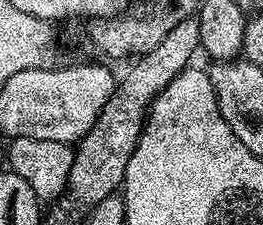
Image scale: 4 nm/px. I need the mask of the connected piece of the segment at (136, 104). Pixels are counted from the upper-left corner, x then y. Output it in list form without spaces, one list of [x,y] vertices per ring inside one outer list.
[[[197,17],[186,18],[156,48],[141,55],[133,63],[134,67],[127,72],[115,85],[110,93],[110,98],[104,104],[104,108],[98,111],[96,124],[85,134],[81,142],[77,143],[72,154],[70,164],[70,176],[68,179],[68,194],[78,206],[93,208],[105,198],[111,197],[114,190],[123,185],[128,168],[128,160],[136,148],[136,144],[142,135],[142,127],[154,105],[154,100],[176,75],[191,65],[194,53],[199,53],[202,41],[200,40],[200,28]]]

